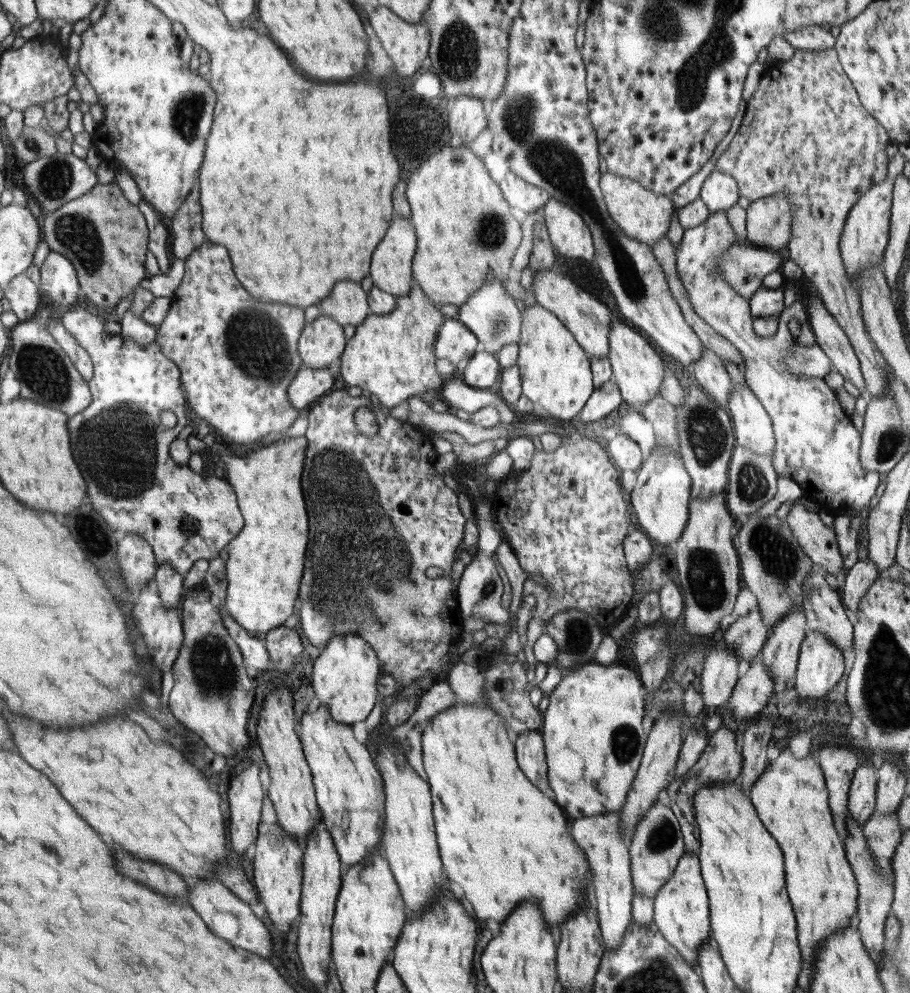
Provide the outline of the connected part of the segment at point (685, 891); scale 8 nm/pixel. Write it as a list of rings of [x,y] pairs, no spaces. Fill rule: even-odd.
[[[684,853],[678,861],[674,874],[656,893],[653,921],[663,937],[678,949],[684,960],[693,967],[699,948],[708,941],[711,929],[709,896],[701,875],[700,859],[696,853]]]

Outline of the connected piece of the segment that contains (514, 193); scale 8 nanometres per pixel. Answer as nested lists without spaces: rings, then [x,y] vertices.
[[[512,172],[506,174],[506,180],[500,182],[500,188],[506,202],[510,202],[514,208],[520,208],[524,212],[542,211],[543,206],[551,197],[542,188],[516,178]]]

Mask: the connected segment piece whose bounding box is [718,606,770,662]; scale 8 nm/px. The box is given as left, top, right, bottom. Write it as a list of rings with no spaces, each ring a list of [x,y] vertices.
[[[757,606],[748,614],[738,616],[724,633],[718,635],[718,640],[730,646],[740,661],[752,662],[761,653],[769,633]]]

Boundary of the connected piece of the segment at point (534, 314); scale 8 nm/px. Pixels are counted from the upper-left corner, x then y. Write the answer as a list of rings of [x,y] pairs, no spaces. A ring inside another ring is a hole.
[[[529,303],[522,312],[521,337],[517,364],[520,369],[522,392],[533,404],[540,404],[553,420],[574,418],[595,391],[591,362],[587,352],[578,344],[566,325],[553,313],[536,303]]]

